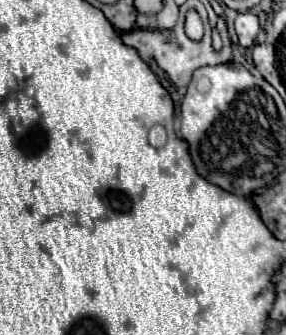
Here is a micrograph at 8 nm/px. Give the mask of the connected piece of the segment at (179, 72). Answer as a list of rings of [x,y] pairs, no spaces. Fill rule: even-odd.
[[[179,17],[179,23],[175,27],[175,31],[167,33],[167,31],[157,31],[157,33],[149,33],[149,31],[131,31],[125,33],[121,39],[125,45],[137,49],[137,53],[141,55],[141,59],[147,63],[147,59],[155,59],[155,63],[169,75],[171,83],[175,87],[187,87],[191,81],[191,73],[203,65],[211,65],[211,53],[209,53],[209,45],[211,41],[191,41],[185,35],[185,17]]]

